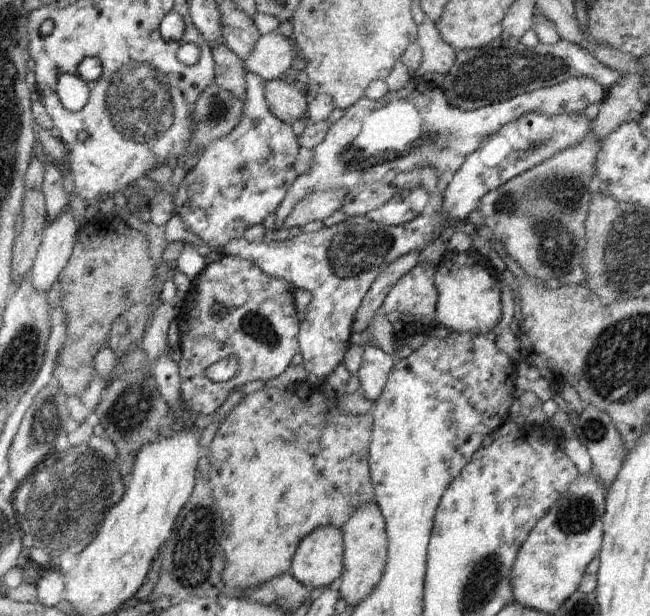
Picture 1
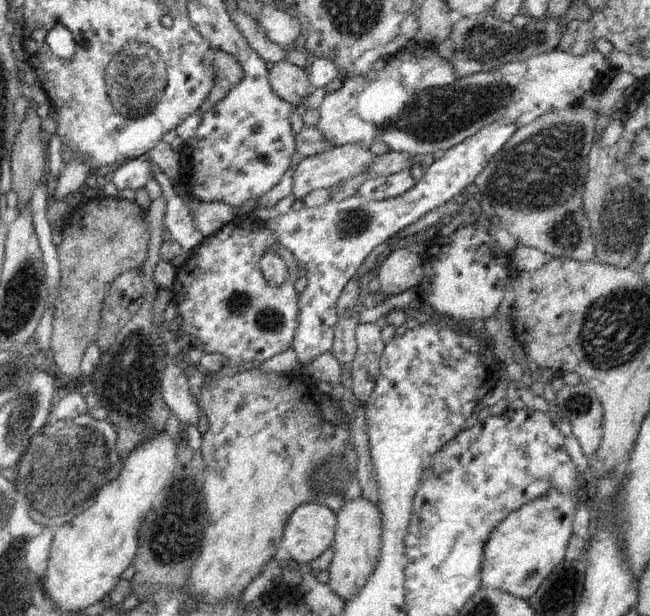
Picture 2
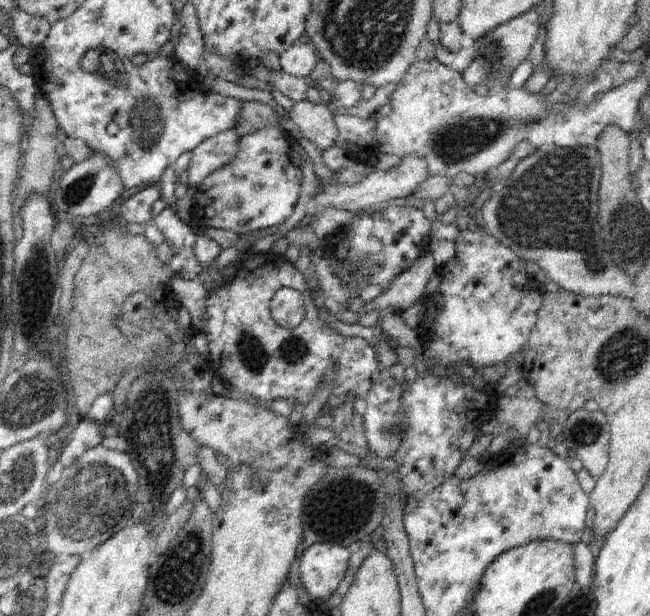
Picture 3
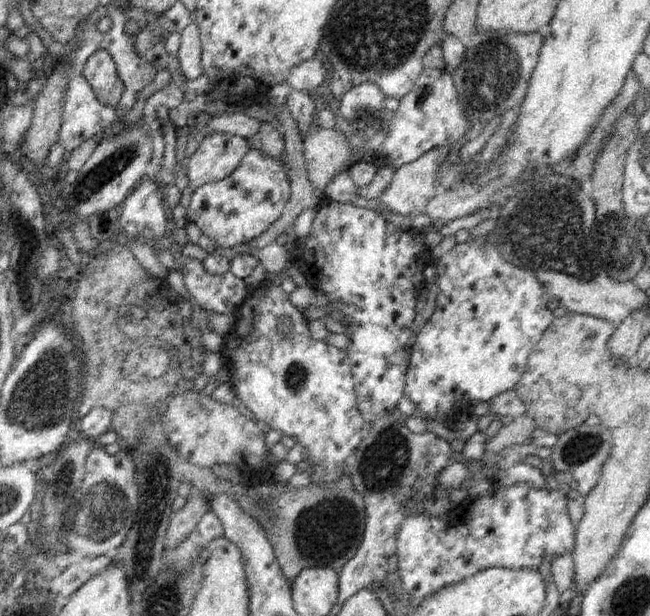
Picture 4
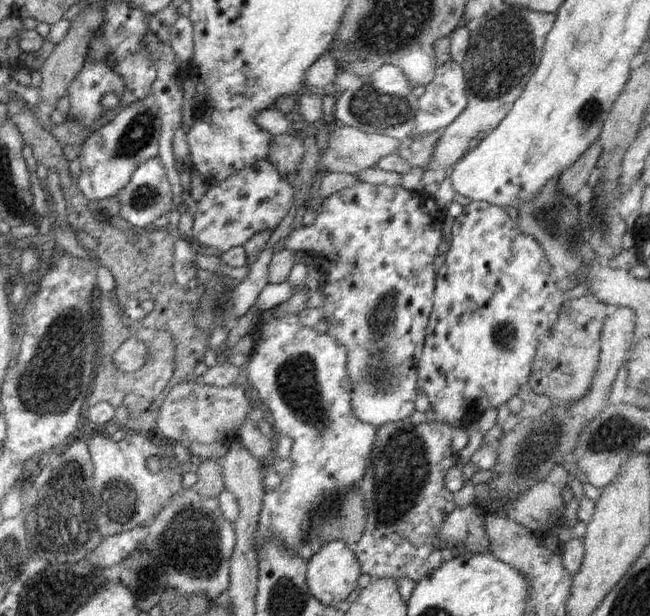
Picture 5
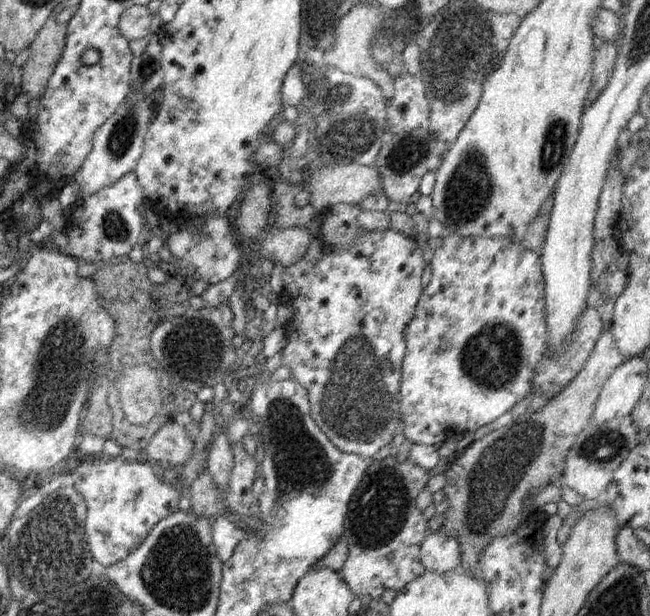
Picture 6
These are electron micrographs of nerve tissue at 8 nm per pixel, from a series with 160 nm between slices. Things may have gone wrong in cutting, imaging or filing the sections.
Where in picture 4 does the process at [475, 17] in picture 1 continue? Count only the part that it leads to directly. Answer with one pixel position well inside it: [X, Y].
[526, 4]

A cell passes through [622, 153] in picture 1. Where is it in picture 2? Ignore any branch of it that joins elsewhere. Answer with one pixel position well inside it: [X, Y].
[644, 164]

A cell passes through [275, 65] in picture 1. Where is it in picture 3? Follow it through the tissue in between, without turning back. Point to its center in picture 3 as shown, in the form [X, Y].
[301, 60]

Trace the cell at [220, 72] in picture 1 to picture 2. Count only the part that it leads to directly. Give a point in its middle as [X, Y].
[229, 72]

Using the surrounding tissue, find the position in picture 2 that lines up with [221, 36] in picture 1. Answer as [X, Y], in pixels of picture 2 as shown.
[213, 5]

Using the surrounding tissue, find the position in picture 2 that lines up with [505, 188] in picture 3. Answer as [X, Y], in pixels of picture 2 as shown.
[496, 159]

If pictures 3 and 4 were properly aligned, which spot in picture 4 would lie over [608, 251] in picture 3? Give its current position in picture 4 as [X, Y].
[603, 270]

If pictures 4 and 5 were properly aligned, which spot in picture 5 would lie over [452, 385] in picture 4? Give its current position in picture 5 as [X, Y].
[461, 368]

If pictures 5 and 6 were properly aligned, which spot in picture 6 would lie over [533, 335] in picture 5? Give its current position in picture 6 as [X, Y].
[516, 353]

